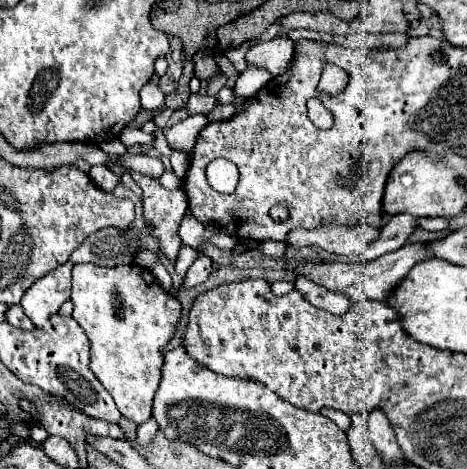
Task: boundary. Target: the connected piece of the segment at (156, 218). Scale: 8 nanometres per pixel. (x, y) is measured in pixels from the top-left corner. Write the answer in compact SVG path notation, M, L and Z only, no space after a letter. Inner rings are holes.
M130 170L136 184L142 188L144 220L150 236L159 245L169 260L176 261L182 241L178 236L178 226L186 214L188 198L180 188L166 190L154 178Z

